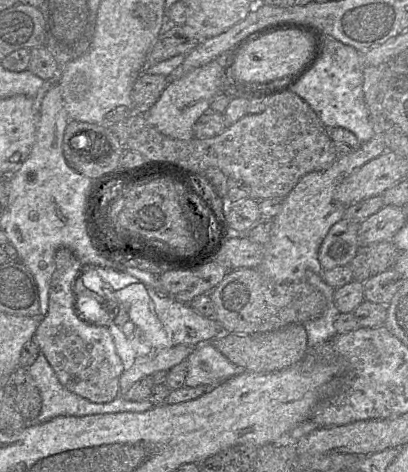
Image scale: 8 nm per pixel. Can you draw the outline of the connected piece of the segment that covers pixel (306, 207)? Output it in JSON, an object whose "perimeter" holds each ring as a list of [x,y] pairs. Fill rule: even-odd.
{"perimeter":[[[385,64],[363,67],[364,100],[375,133],[372,139],[361,144],[354,152],[339,155],[327,170],[304,175],[283,199],[282,209],[274,217],[271,236],[264,244],[264,256],[257,268],[268,279],[276,283],[293,283],[306,280],[309,274],[321,274],[323,271],[318,260],[319,247],[331,226],[343,218],[347,208],[335,200],[336,187],[353,171],[386,152],[384,133],[392,123],[385,118],[379,102],[379,83],[384,71]]]}

